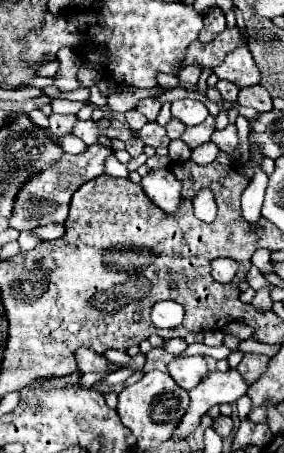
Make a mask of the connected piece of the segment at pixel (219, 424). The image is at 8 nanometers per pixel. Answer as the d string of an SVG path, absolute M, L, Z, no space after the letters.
M219 414L215 420L213 420L213 430L219 434L219 436L229 436L231 430L233 430L233 420L229 416L223 416Z

